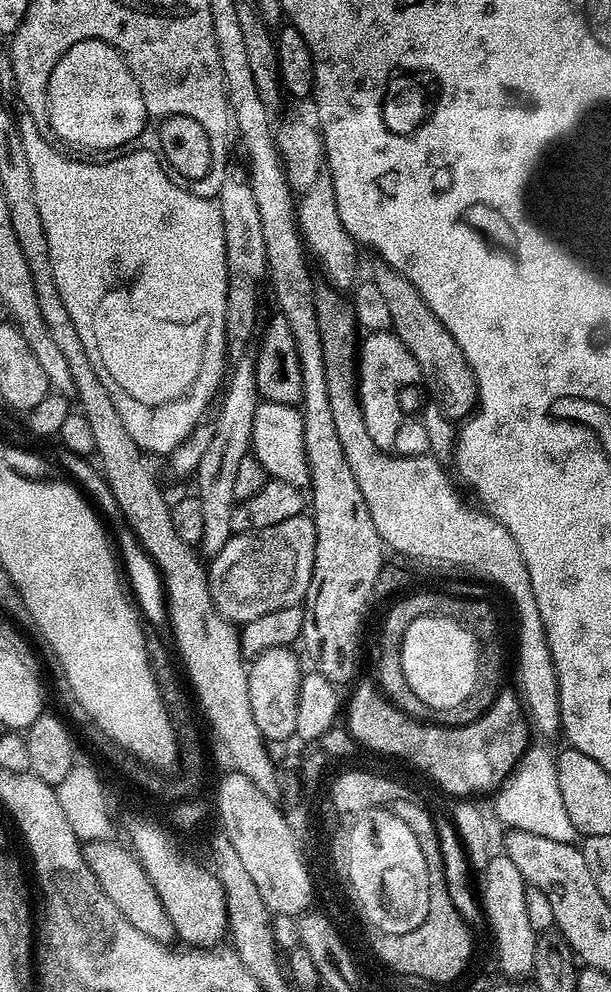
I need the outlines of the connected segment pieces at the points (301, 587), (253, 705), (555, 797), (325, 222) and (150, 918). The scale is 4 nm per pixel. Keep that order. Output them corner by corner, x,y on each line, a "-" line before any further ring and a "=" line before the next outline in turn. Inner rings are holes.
301,514
294,518
286,518
286,522
278,522
274,526
266,526
257,532
237,532
227,542
226,546
222,546
222,550
218,550
216,556
211,557
210,563
207,565
208,585
210,586
210,598
214,602
214,606
221,614
237,626
249,624
254,618
259,618
262,614
270,614
270,610
282,610
286,606
299,605
303,601
304,595
308,592
310,586
310,578
314,570
314,546
316,545
316,527
312,521
311,515
=
291,647
271,648
260,656
255,657
248,664
248,689
250,690
250,710
254,710
254,722
258,722
258,730
264,736
265,741
292,740
296,734
294,718
298,714
298,690
300,689
300,677
302,667
300,660
292,653
=
529,747
523,758
518,761
512,773
506,777
495,793
496,816
509,829
529,831
530,834
552,838
557,842
573,843
578,833
566,806
562,802
562,790
558,790
556,756
544,748
=
322,174
314,181
314,186
310,186
310,190
299,197
296,219
305,249
313,261
316,259
324,267
324,272
328,275
327,283
337,290
351,289
357,279
355,276
358,245
342,226
342,218
338,218
331,176
=
115,839
90,840
83,845
86,866
98,878
98,886
118,906
118,910
134,926
134,930
142,930
150,938
154,938
163,944
175,941
177,939
174,926
166,914
166,906
162,906
162,898
158,898
158,890
154,890
154,882
146,874
146,870
140,865
140,860
131,847
115,844

